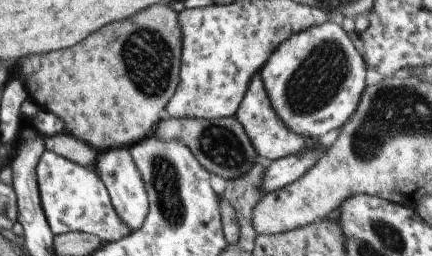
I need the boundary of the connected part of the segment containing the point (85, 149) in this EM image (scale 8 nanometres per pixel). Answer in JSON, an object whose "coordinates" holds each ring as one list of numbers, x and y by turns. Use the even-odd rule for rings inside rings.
{"coordinates":[[69,133,43,136,43,141,49,152,72,161,78,166,87,167,89,164,93,166,96,160,97,151]]}

